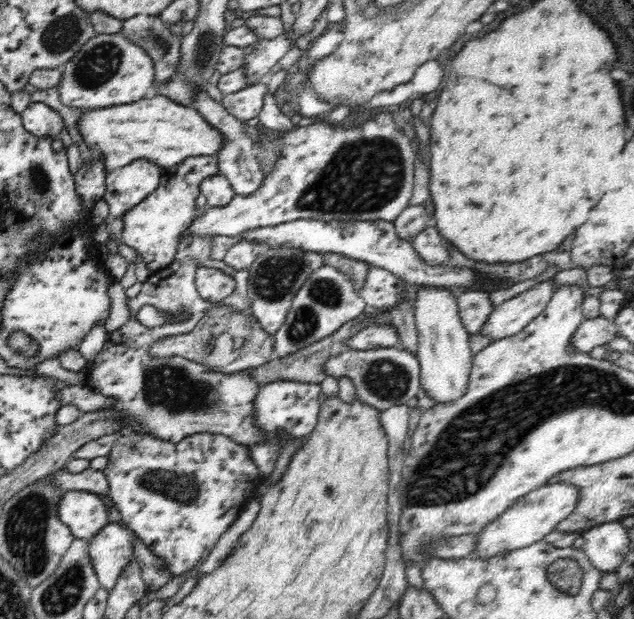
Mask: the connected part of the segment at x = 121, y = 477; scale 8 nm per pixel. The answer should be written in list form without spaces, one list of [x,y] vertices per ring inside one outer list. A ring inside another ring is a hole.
[[[128,431],[123,433],[122,436],[118,436],[118,439],[112,443],[112,447],[107,455],[107,464],[103,469],[104,477],[107,479],[109,485],[109,494],[116,506],[116,509],[120,510],[122,520],[127,527],[136,534],[136,539],[140,541],[141,545],[145,545],[152,555],[159,557],[165,565],[167,565],[167,571],[171,577],[182,577],[186,575],[188,571],[195,569],[196,571],[204,565],[204,561],[210,553],[220,535],[224,535],[230,526],[238,519],[238,516],[242,513],[243,509],[247,506],[250,500],[257,495],[257,489],[260,485],[263,485],[264,476],[260,473],[260,468],[252,461],[250,456],[250,448],[233,440],[224,434],[213,434],[212,432],[200,432],[192,435],[187,435],[182,441],[173,444],[172,442],[158,438],[158,436],[152,433]]]

